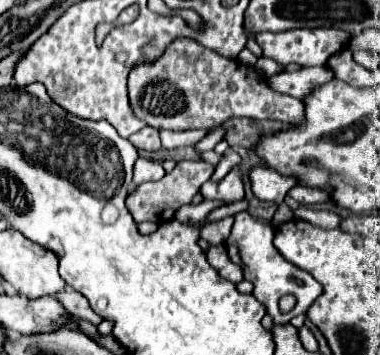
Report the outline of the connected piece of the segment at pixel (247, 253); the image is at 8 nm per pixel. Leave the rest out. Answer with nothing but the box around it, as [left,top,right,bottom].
[226,211,322,325]

